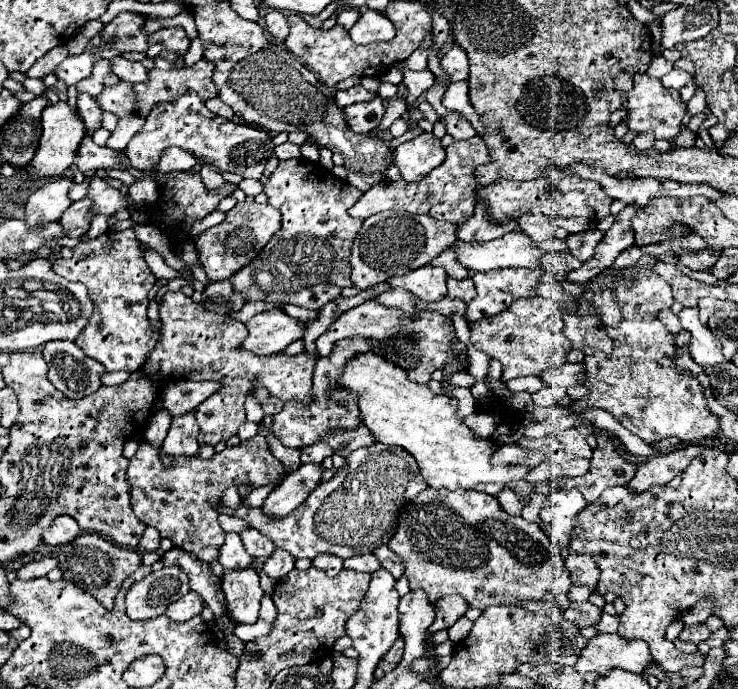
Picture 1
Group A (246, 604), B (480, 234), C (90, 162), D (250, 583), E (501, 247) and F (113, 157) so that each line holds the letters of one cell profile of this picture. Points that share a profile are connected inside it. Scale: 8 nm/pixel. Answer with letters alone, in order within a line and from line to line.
A D
B
C F
E

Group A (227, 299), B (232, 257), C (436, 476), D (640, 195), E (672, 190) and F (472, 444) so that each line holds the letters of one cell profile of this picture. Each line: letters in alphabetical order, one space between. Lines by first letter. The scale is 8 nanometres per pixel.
A
B
C F
D E

